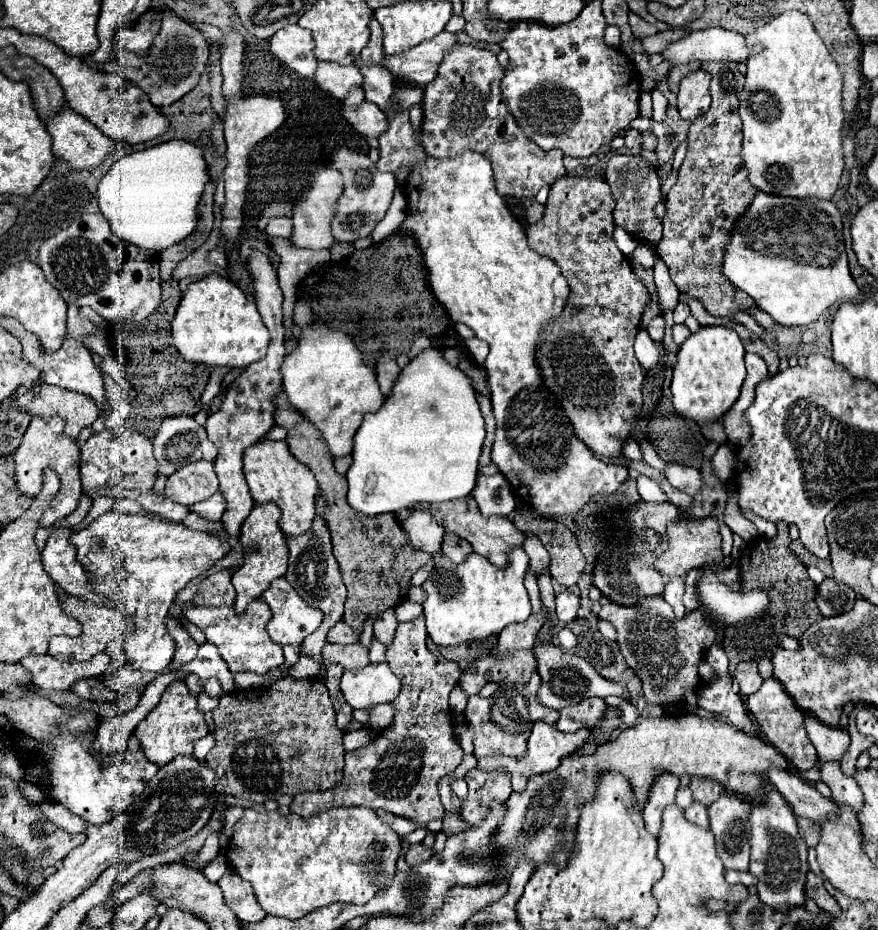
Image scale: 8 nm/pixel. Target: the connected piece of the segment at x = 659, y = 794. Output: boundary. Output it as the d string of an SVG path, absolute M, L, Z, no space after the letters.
M668 773L656 775L656 783L652 783L652 791L648 791L648 799L644 803L644 821L646 821L646 829L652 835L658 835L662 809L674 803L678 785L680 781L676 779L676 775L668 775Z

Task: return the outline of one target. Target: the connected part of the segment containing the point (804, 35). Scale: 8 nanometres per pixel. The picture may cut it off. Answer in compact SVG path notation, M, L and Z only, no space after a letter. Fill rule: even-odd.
M776 15L768 25L746 35L746 43L762 45L760 53L750 55L738 113L742 119L742 159L750 183L772 195L830 199L840 183L844 169L842 155L842 73L830 57L826 45L812 27L808 15Z

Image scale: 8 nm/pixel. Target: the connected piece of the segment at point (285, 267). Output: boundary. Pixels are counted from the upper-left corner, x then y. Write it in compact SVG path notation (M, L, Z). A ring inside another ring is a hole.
M272 237L270 249L280 255L282 263L278 267L278 281L283 293L283 325L286 325L286 333L293 337L293 310L296 302L296 287L298 283L316 267L330 263L330 251L320 249L296 249L290 245L284 237Z

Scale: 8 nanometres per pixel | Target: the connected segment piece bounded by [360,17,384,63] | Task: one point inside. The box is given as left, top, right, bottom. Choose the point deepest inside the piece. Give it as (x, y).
(373, 51)

